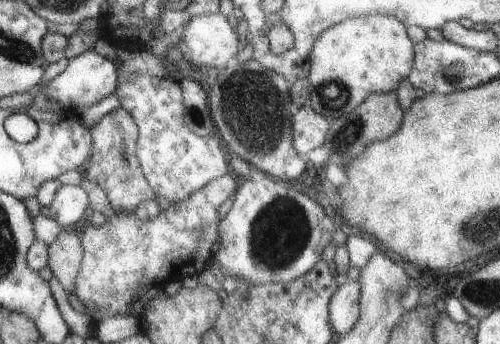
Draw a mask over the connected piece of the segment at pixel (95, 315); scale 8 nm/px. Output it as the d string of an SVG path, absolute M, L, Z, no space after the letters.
M226 172L210 180L196 192L192 192L188 198L174 204L170 203L168 208L160 210L158 216L152 220L138 220L133 213L115 213L110 220L105 220L101 225L86 226L79 234L82 260L74 278L72 292L85 308L92 309L86 313L92 322L92 327L104 318L133 313L137 308L137 303L132 300L132 292L138 286L146 282L154 282L154 280L165 285L170 280L195 276L206 269L211 260L212 244L217 240L218 207L234 194L239 181L232 172Z

